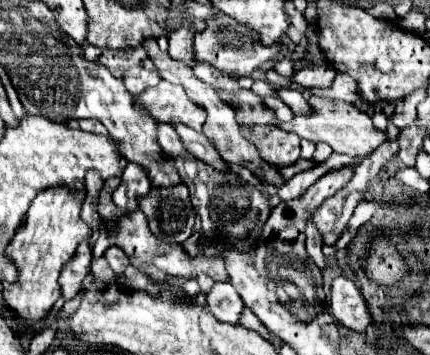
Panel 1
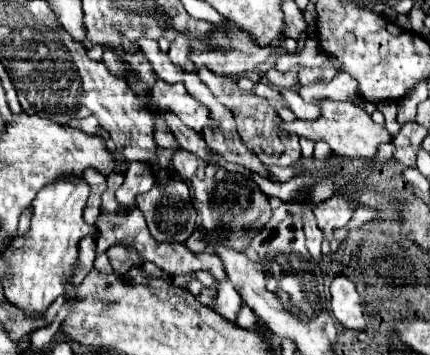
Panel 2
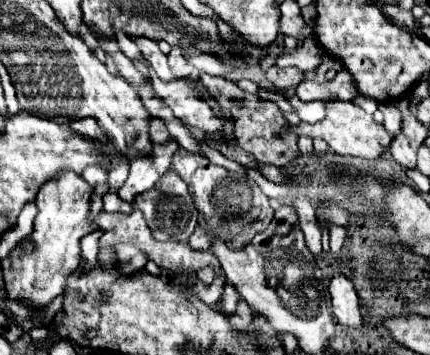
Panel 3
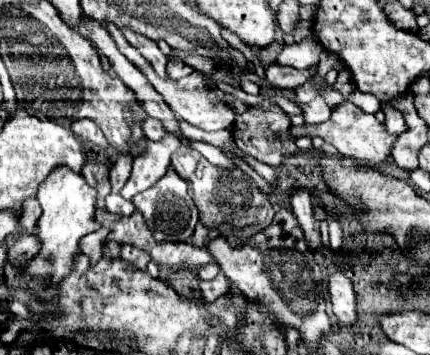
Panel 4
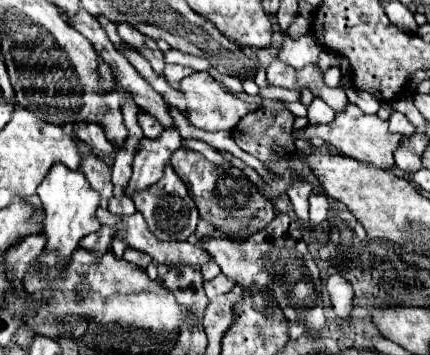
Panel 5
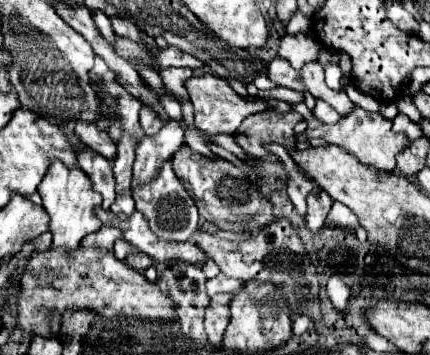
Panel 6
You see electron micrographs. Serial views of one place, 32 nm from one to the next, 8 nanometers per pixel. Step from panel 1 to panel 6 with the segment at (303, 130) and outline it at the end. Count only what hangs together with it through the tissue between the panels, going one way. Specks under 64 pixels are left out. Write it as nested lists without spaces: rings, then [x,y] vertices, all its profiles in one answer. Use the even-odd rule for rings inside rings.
[[[358,106],[350,114],[342,116],[336,124],[322,124],[314,130],[306,130],[306,138],[322,138],[328,144],[344,148],[348,154],[356,156],[362,164],[376,166],[378,170],[386,172],[392,172],[396,168],[396,152],[400,152],[408,144],[408,138],[404,134],[392,134],[390,120],[384,120],[378,112],[368,114]]]

